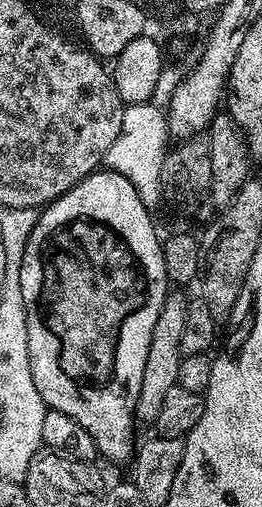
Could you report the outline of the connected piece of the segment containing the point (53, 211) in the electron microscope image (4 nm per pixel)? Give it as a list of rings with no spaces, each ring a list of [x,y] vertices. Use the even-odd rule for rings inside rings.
[[[96,170],[38,213],[33,234],[29,234],[29,242],[21,248],[21,298],[25,298],[25,314],[29,326],[29,362],[33,370],[33,382],[48,409],[69,414],[69,418],[73,418],[73,422],[80,424],[89,434],[89,438],[93,438],[96,453],[115,464],[123,464],[126,460],[128,463],[135,455],[135,403],[141,394],[141,374],[145,374],[145,357],[149,354],[149,338],[153,338],[153,325],[157,323],[157,314],[161,314],[163,303],[169,295],[161,236],[155,233],[151,216],[152,209],[147,208],[145,202],[141,202],[141,194],[133,190],[133,184],[127,178],[121,178],[121,174],[110,170]]]

